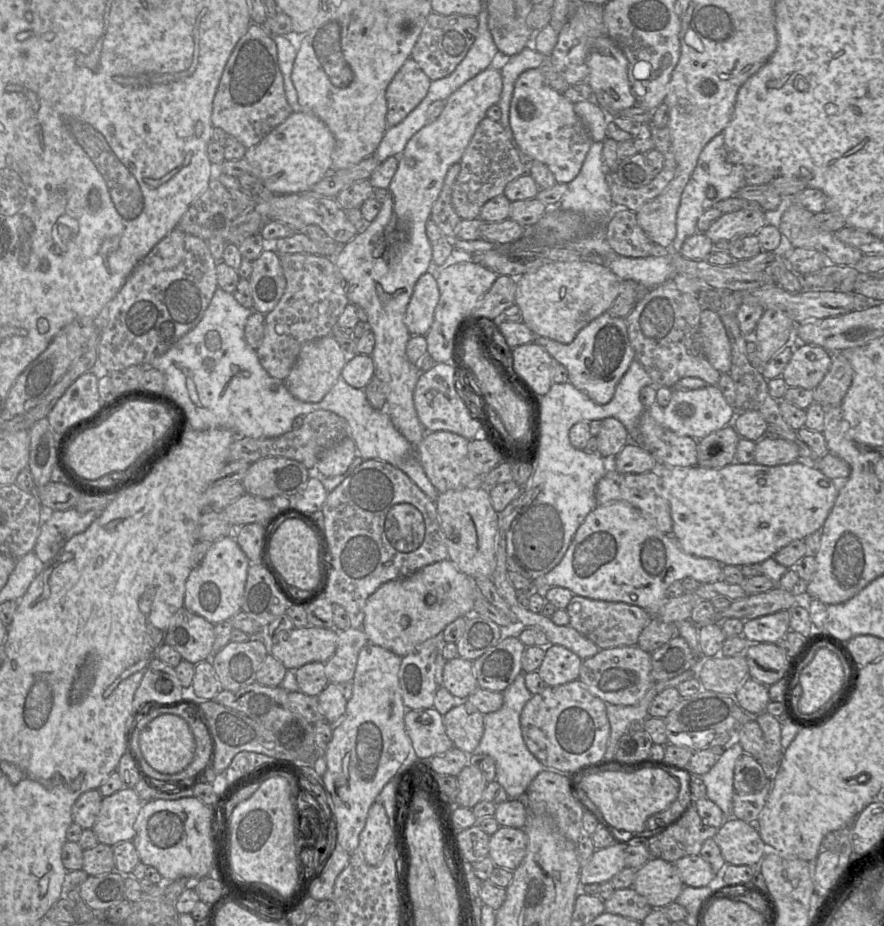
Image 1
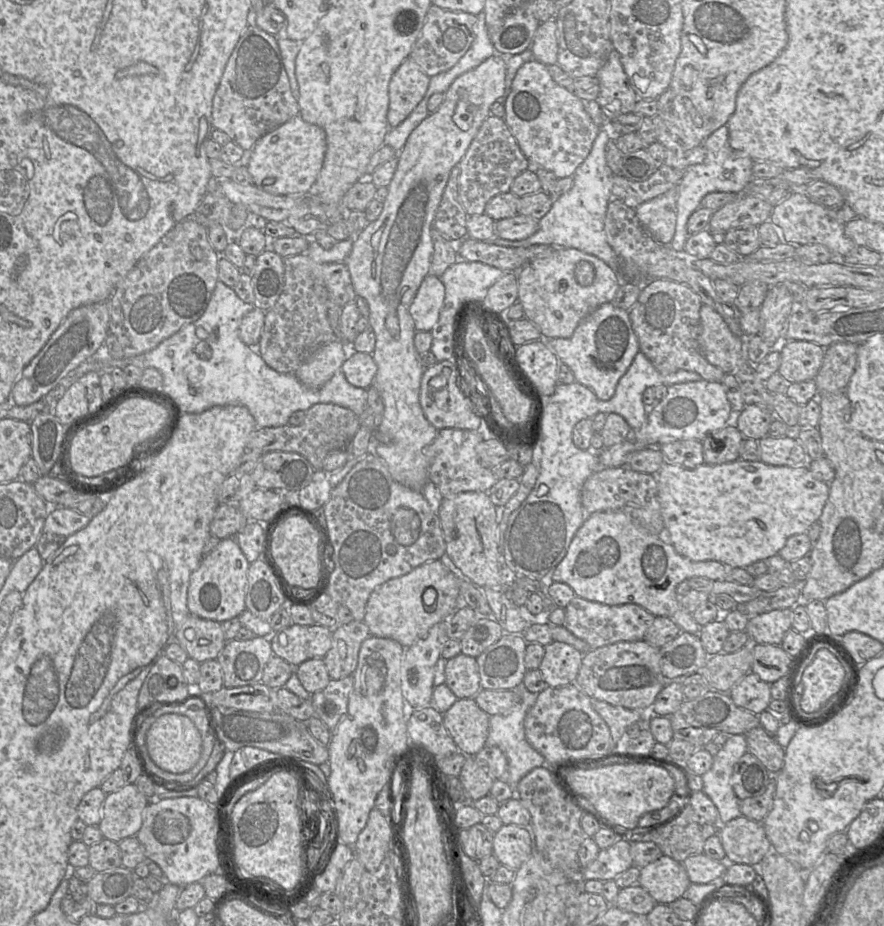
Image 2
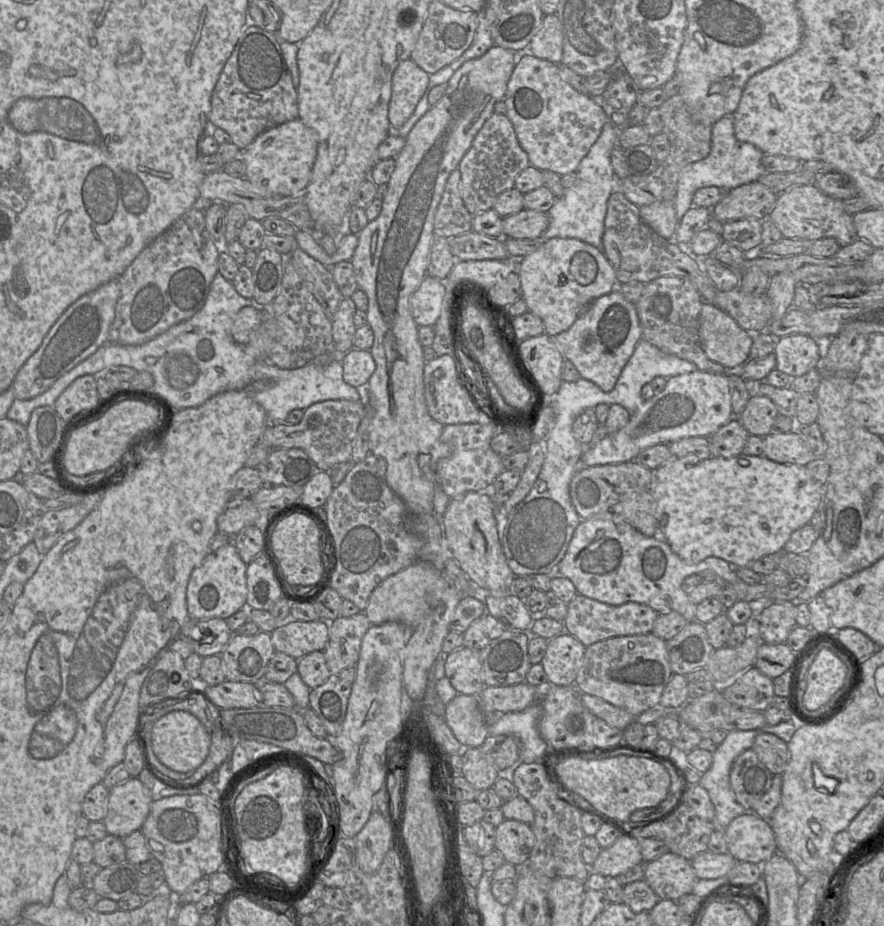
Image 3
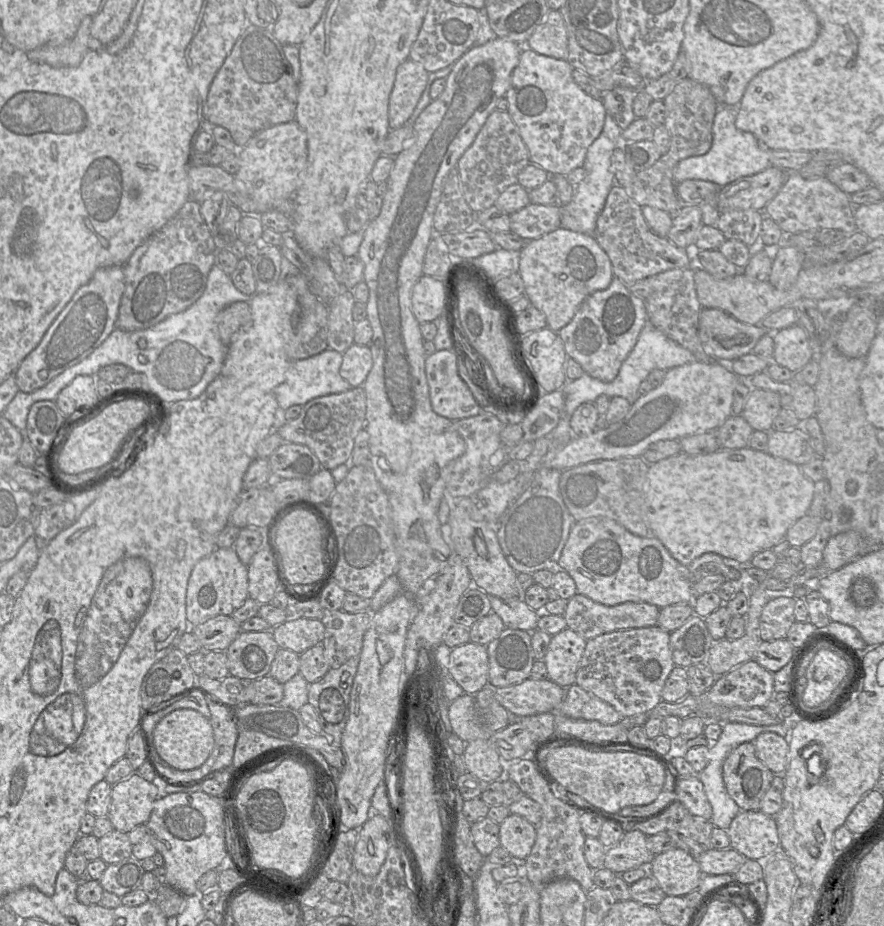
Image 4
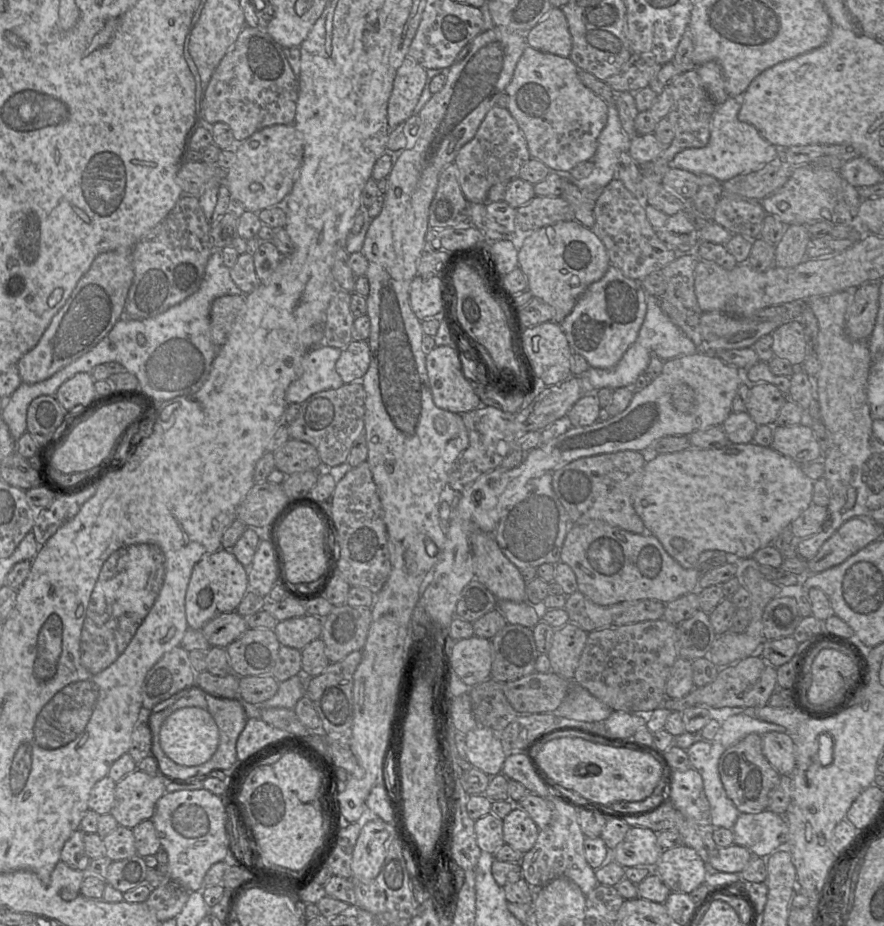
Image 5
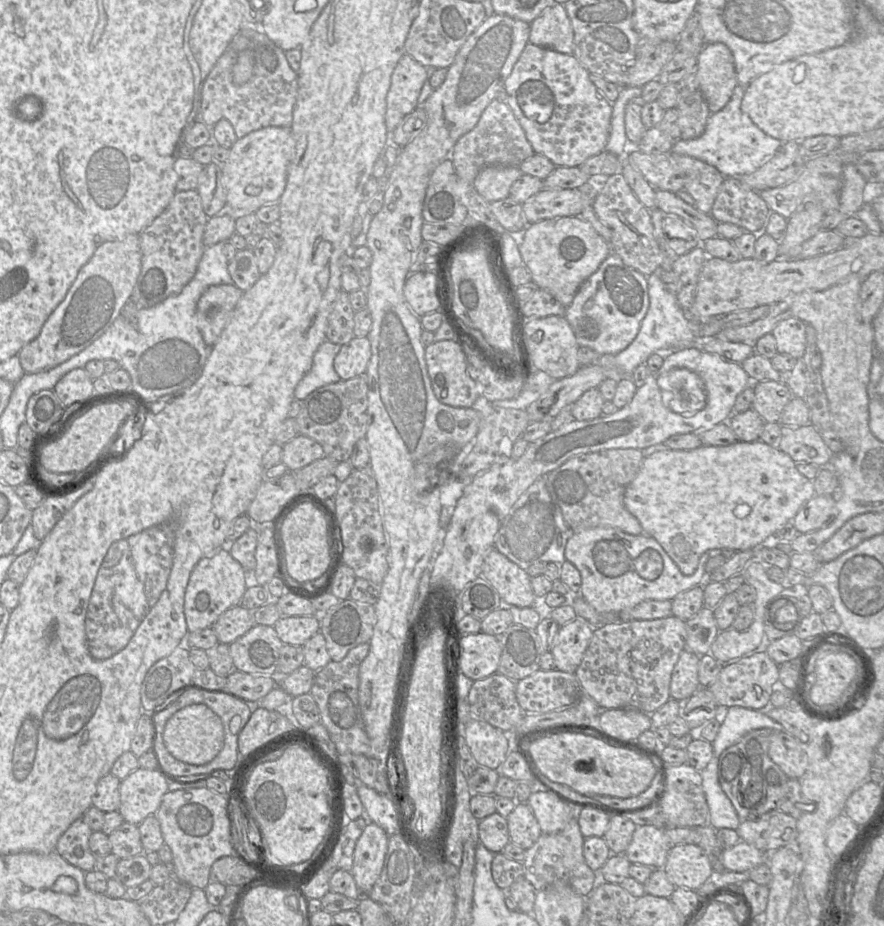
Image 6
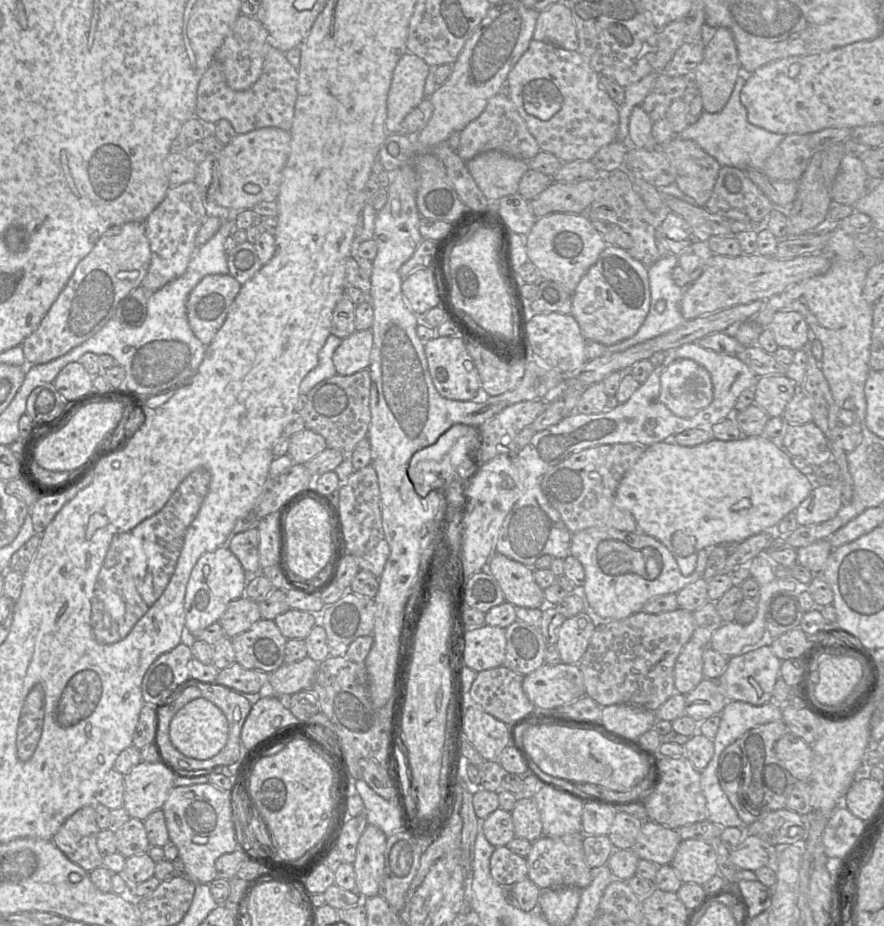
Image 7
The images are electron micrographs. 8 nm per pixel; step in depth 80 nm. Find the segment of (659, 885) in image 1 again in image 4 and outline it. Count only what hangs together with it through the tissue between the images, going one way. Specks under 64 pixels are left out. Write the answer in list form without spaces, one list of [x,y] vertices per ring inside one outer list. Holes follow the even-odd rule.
[[[680,848],[655,855],[648,866],[648,873],[658,881],[667,896],[682,897],[697,890],[703,876],[698,860]]]

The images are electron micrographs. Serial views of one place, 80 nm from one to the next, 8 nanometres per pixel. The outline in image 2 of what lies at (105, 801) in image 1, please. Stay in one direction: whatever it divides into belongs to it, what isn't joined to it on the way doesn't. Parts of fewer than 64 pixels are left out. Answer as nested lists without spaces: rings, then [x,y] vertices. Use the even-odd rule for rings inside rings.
[[[135,783],[125,784],[107,793],[102,806],[102,819],[98,825],[104,838],[119,843],[124,838],[136,836],[143,823],[143,811],[148,804],[149,799],[141,793]]]

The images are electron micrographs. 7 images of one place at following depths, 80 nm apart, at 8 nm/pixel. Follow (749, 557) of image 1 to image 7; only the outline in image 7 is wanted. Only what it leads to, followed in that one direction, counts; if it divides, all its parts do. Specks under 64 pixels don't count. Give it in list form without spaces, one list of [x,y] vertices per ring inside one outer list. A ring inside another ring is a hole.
[[[764,435],[739,440],[712,439],[697,446],[680,446],[671,441],[646,448],[643,455],[626,472],[616,490],[616,504],[632,514],[638,531],[655,537],[675,557],[681,573],[691,575],[698,553],[722,544],[739,544],[747,538],[775,526],[808,497],[815,484],[792,463],[791,456]]]

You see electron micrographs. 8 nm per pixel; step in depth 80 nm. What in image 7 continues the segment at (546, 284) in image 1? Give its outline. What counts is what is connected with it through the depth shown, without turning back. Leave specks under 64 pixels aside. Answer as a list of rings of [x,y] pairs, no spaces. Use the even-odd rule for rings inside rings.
[[[555,212],[537,218],[526,238],[528,260],[538,268],[542,280],[554,281],[572,294],[606,246],[586,214]]]

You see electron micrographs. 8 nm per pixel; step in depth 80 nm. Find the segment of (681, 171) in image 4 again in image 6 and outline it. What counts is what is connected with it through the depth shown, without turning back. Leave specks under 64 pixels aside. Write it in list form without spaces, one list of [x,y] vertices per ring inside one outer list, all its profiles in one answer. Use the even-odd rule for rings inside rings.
[[[737,84],[728,103],[718,112],[711,113],[704,133],[692,140],[676,140],[672,151],[699,159],[718,169],[724,177],[740,177],[754,173],[780,148],[782,142],[763,132],[741,110],[746,86]]]

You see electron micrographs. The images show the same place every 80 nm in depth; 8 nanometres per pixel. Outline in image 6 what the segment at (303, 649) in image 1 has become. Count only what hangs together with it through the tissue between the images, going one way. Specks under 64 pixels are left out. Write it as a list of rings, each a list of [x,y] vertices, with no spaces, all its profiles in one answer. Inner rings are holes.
[[[320,615],[282,616],[274,628],[284,644],[303,646],[320,631]]]

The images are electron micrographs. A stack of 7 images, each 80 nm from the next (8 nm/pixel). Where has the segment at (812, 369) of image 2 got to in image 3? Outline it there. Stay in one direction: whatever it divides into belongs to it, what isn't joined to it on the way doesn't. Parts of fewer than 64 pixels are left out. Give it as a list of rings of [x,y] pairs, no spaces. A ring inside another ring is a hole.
[[[804,334],[776,338],[774,354],[776,369],[792,378],[802,376],[812,369],[819,369],[821,363],[818,343]]]

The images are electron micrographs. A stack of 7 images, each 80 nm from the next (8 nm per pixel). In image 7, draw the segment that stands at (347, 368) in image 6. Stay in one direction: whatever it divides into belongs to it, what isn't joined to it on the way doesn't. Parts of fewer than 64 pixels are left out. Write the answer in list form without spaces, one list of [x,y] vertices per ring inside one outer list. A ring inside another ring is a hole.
[[[371,329],[356,330],[342,340],[333,354],[337,374],[348,376],[364,369],[371,363],[373,333]]]

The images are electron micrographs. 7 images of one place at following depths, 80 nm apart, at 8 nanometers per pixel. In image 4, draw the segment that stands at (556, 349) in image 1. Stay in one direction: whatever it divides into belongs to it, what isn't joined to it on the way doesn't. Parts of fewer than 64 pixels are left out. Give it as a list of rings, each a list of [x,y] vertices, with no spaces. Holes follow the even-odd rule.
[[[614,276],[609,287],[591,294],[581,304],[572,320],[557,333],[563,341],[567,355],[578,362],[586,374],[603,382],[611,382],[635,346],[646,320],[645,301],[633,295],[627,285]]]

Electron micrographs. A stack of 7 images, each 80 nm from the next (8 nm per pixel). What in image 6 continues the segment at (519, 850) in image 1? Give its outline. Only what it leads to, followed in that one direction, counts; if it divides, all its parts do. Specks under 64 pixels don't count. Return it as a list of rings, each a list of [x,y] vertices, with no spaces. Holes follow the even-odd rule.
[[[516,802],[506,819],[510,842],[524,850],[529,849],[542,834],[532,809],[525,802]]]

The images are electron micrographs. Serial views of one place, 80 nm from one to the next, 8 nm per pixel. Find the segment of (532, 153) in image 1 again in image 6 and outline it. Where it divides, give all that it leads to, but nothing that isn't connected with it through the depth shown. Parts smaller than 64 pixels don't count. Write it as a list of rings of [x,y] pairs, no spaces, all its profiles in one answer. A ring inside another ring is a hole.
[[[528,42],[504,87],[507,104],[535,154],[547,157],[556,167],[578,167],[605,150],[613,103],[596,88],[590,73],[572,54],[562,54]]]

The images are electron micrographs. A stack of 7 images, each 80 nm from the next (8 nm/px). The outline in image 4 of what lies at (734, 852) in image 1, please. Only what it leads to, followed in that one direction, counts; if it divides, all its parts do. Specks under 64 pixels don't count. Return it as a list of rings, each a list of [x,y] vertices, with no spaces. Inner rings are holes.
[[[760,810],[740,811],[726,832],[731,848],[746,859],[765,861],[780,850],[775,818]]]

